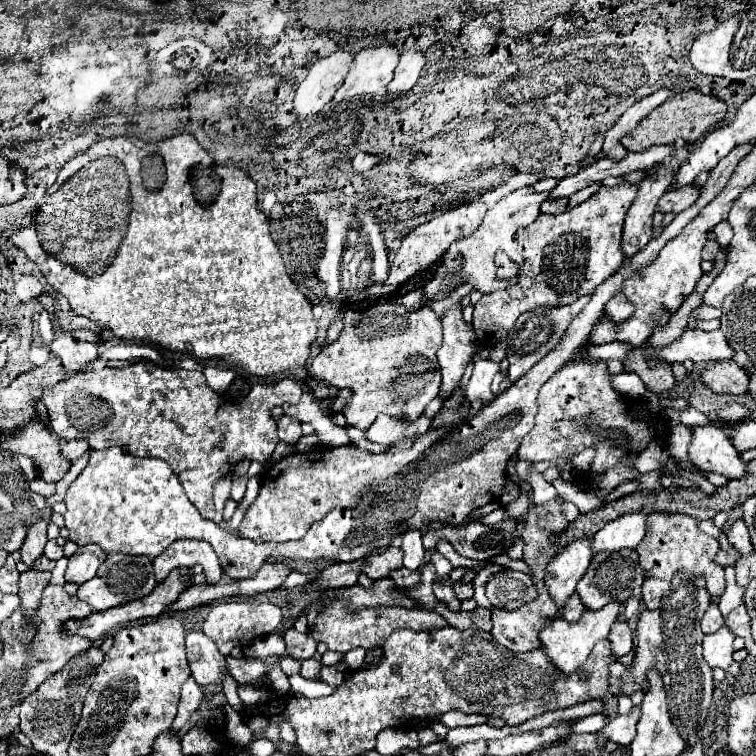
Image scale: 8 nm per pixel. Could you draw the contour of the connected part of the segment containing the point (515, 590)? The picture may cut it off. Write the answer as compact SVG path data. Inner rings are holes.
M506 568L504 572L498 572L486 584L486 596L494 608L516 610L526 602L534 600L536 594L538 592L534 590L532 578L524 572L516 572L510 568Z

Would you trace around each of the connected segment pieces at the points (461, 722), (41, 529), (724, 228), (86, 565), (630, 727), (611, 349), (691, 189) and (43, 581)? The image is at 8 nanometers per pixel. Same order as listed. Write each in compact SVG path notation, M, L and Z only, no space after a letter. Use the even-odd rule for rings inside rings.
M450 710L450 712L440 716L440 722L448 730L458 728L458 726L478 726L478 724L482 724L482 720L486 720L482 714L462 714L458 710Z
M38 518L30 528L28 528L28 538L24 538L24 546L20 548L20 560L32 568L34 562L42 556L42 550L48 542L46 538L46 522L44 518Z
M720 222L716 228L714 228L714 234L716 234L716 240L722 248L726 248L730 244L730 238L732 238L732 228L728 226L728 222Z
M88 544L76 550L76 554L72 554L66 570L66 582L76 582L82 584L90 578L96 576L96 570L100 568L100 564L106 560L104 550L100 550L100 546Z
M634 706L630 714L620 714L612 718L604 728L602 728L602 742L612 740L616 744L630 744L634 734L636 734L636 722L640 720L640 706Z
M610 342L610 344L604 344L604 346L596 346L596 348L590 348L588 354L598 358L598 360L610 360L610 358L616 358L616 360L624 360L634 348L624 344L624 342Z
M688 184L684 188L680 188L680 190L668 190L660 198L658 208L662 212L674 212L674 214L678 214L678 212L690 208L696 202L698 196L700 196L700 188L696 184Z
M28 570L20 576L20 600L26 610L34 610L40 604L42 590L50 582L50 572Z

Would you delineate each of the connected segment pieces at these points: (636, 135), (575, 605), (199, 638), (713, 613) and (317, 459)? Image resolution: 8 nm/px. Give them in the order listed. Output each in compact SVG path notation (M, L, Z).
M684 90L684 92L670 96L664 104L660 104L656 110L652 110L652 114L648 114L644 120L640 120L636 130L632 130L630 134L626 134L622 138L622 146L630 152L638 152L638 150L646 150L654 144L672 144L678 138L684 138L688 144L692 144L702 134L706 134L714 124L718 124L724 116L726 116L726 104L722 100L718 100L716 96L702 94L698 90Z
M574 592L574 594L566 600L566 604L564 604L564 608L562 608L562 618L568 620L568 622L576 622L576 620L580 618L582 610L584 610L584 604L580 602L578 594Z
M192 630L186 634L186 652L192 678L200 686L220 682L222 674L228 672L224 654L216 650L216 644L202 630Z
M714 602L702 617L700 627L704 634L714 634L720 626L722 626L722 614L718 610L718 604Z
M452 426L438 430L430 428L426 434L416 438L402 438L390 444L382 454L370 454L356 446L318 448L310 454L290 454L266 472L260 494L244 514L238 532L256 542L300 540L310 526L322 520L334 506L354 506L360 500L360 494L374 490L384 482L384 478L388 478L388 474L396 474L404 464L418 460L420 454L448 430L452 430Z

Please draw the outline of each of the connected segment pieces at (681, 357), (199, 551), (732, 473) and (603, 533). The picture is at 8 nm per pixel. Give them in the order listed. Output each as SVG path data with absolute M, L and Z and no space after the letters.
M686 330L676 342L662 348L660 352L654 352L652 356L658 356L666 362L684 362L686 358L702 364L702 362L720 362L720 360L732 360L734 350L730 348L728 340L724 338L722 330L716 332L702 332L702 330Z
M178 540L172 542L156 560L154 560L154 575L158 583L162 582L176 567L189 567L202 564L206 582L214 584L222 576L220 562L212 546L204 540Z
M716 424L692 426L692 442L688 446L690 464L700 470L710 470L726 478L740 478L746 464L736 456L736 448Z
M646 512L624 514L612 522L608 522L600 532L592 538L592 550L622 550L636 548L646 534Z

